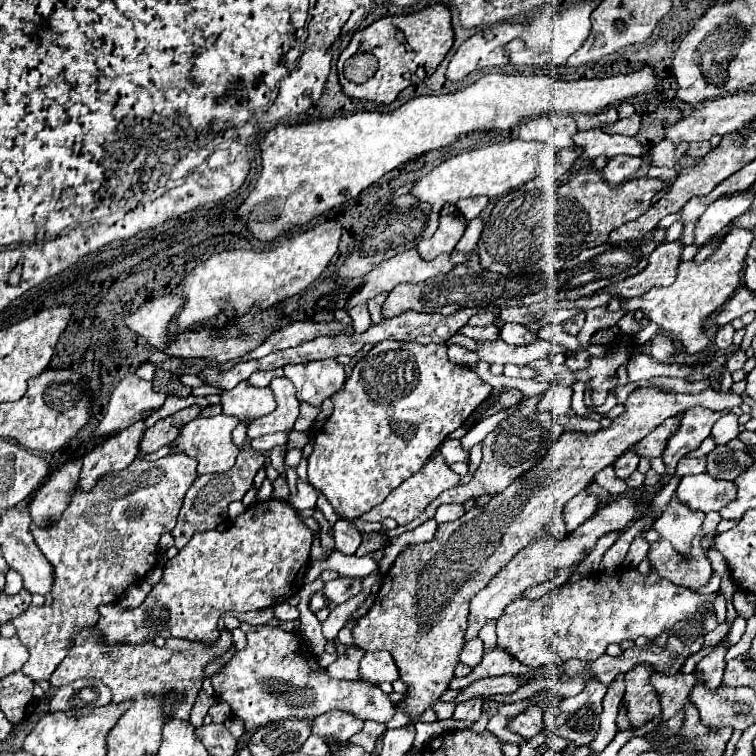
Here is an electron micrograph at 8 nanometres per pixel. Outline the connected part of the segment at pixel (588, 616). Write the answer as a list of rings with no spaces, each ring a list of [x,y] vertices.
[[[637,568],[615,574],[593,572],[577,582],[567,582],[537,600],[511,604],[497,622],[497,648],[531,668],[559,666],[571,658],[597,660],[613,642],[639,636],[655,642],[683,618],[691,618],[699,606],[711,604],[715,594],[703,596],[689,588],[663,580],[655,570],[643,576]]]

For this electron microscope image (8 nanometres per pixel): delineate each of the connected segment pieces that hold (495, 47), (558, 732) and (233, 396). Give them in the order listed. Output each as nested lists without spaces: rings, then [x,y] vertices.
[[[509,22],[495,26],[493,40],[487,40],[483,32],[477,32],[469,40],[465,40],[451,58],[447,68],[447,80],[461,80],[473,70],[507,64],[509,56],[505,52],[505,44],[521,36],[523,32],[525,28],[521,24],[509,24]]]
[[[587,682],[581,694],[565,698],[559,706],[545,710],[545,726],[551,730],[551,734],[573,742],[575,746],[591,744],[595,730],[599,730],[605,688],[607,686],[603,686],[601,682]]]
[[[239,382],[233,390],[221,392],[223,414],[235,416],[239,420],[255,420],[259,416],[275,410],[275,400],[271,388],[253,388],[249,382]]]

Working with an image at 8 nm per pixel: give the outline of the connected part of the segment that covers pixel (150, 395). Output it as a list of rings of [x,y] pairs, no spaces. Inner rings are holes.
[[[135,374],[123,378],[111,394],[103,420],[95,430],[97,442],[101,442],[107,432],[121,432],[133,422],[149,416],[153,410],[163,406],[165,398],[165,394],[153,390],[151,382],[141,380]]]

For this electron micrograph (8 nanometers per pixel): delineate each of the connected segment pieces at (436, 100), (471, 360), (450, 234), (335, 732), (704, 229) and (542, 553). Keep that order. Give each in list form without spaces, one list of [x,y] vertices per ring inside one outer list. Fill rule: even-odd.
[[[651,68],[611,78],[565,82],[547,74],[507,76],[487,74],[465,90],[445,96],[419,96],[389,114],[357,112],[331,120],[275,126],[259,140],[261,176],[237,210],[237,220],[261,242],[311,222],[315,216],[355,198],[383,174],[425,152],[443,148],[461,136],[481,130],[509,130],[523,118],[549,112],[595,114],[631,96],[657,88]]]
[[[447,344],[447,355],[451,362],[461,365],[473,366],[479,361],[476,352],[461,345]]]
[[[457,214],[457,216],[441,216],[439,218],[439,228],[435,230],[435,234],[417,244],[419,254],[425,260],[433,260],[439,254],[451,254],[455,244],[459,242],[459,238],[465,232],[465,226],[467,226],[467,220],[461,214]]]
[[[329,710],[327,714],[321,714],[313,720],[313,734],[321,738],[335,736],[339,742],[347,742],[353,734],[361,732],[361,728],[363,720],[347,714],[345,710]]]
[[[751,190],[737,192],[733,196],[723,196],[717,202],[713,202],[705,214],[699,220],[699,226],[695,228],[695,244],[701,246],[709,238],[717,236],[733,218],[741,216],[749,210],[755,194]]]
[[[621,496],[619,500],[607,504],[605,508],[597,510],[593,518],[589,518],[585,524],[581,524],[575,532],[571,532],[565,540],[561,542],[553,542],[551,538],[543,538],[541,542],[537,540],[535,544],[531,544],[527,550],[521,550],[493,580],[489,586],[485,586],[473,600],[471,600],[471,612],[469,612],[469,626],[465,632],[465,642],[473,640],[479,636],[479,630],[489,622],[489,620],[497,620],[503,610],[507,608],[507,604],[519,600],[525,596],[525,590],[537,584],[543,584],[549,580],[551,572],[555,568],[563,568],[563,566],[573,566],[579,564],[585,558],[585,552],[595,548],[595,540],[599,540],[603,534],[611,532],[611,530],[625,530],[627,524],[631,524],[631,520],[635,518],[635,500],[631,496]]]

